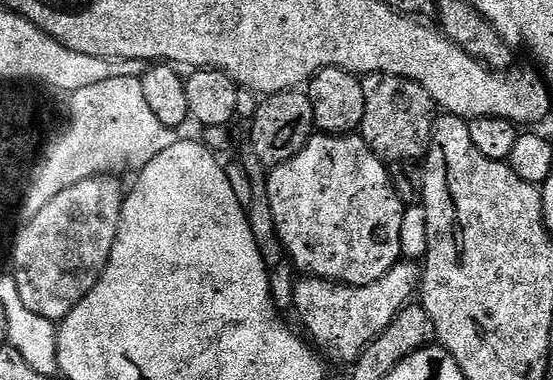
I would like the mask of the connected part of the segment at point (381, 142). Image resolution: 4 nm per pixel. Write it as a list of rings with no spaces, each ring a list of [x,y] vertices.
[[[368,75],[362,80],[362,85],[365,89],[365,117],[361,134],[371,152],[388,164],[422,160],[431,149],[431,134],[437,118],[437,108],[429,93],[425,93],[417,81],[396,75]]]

